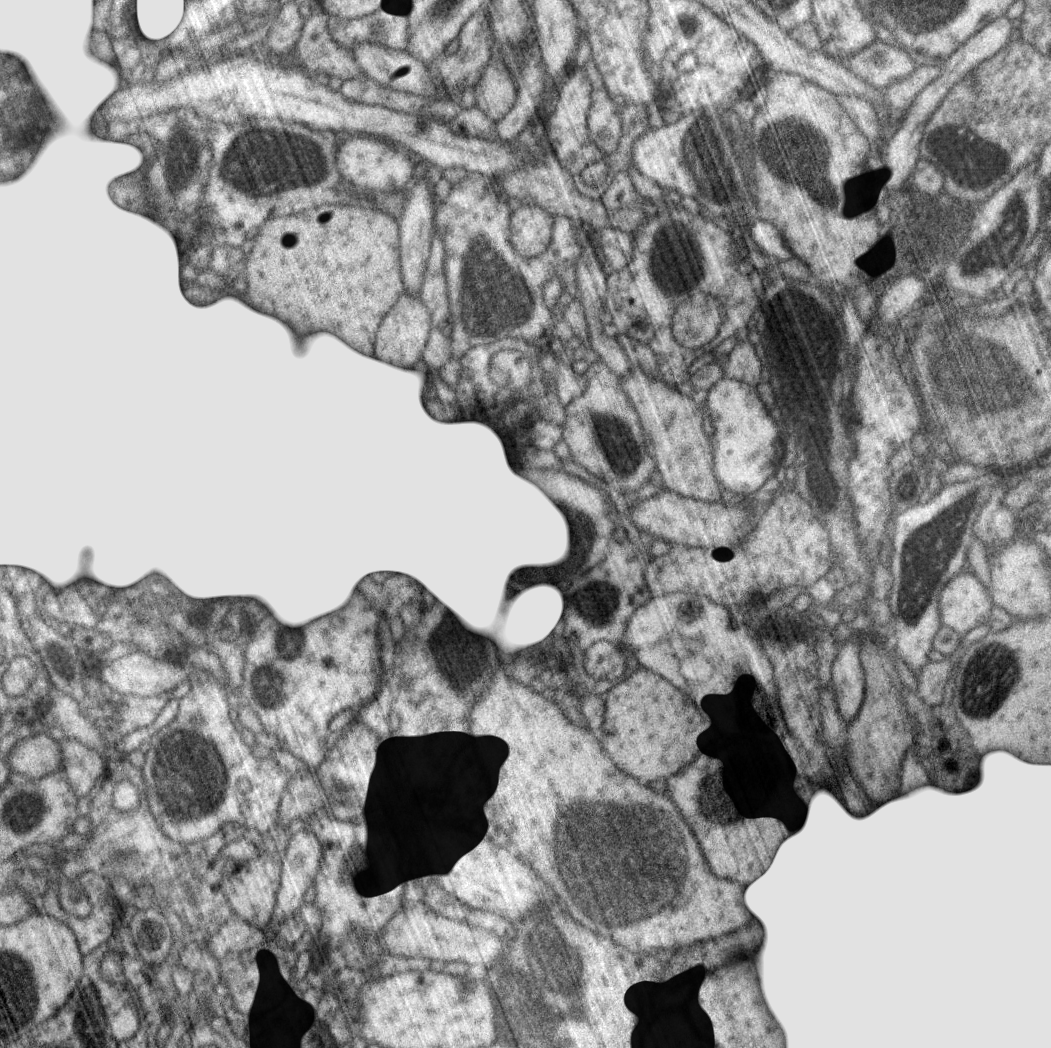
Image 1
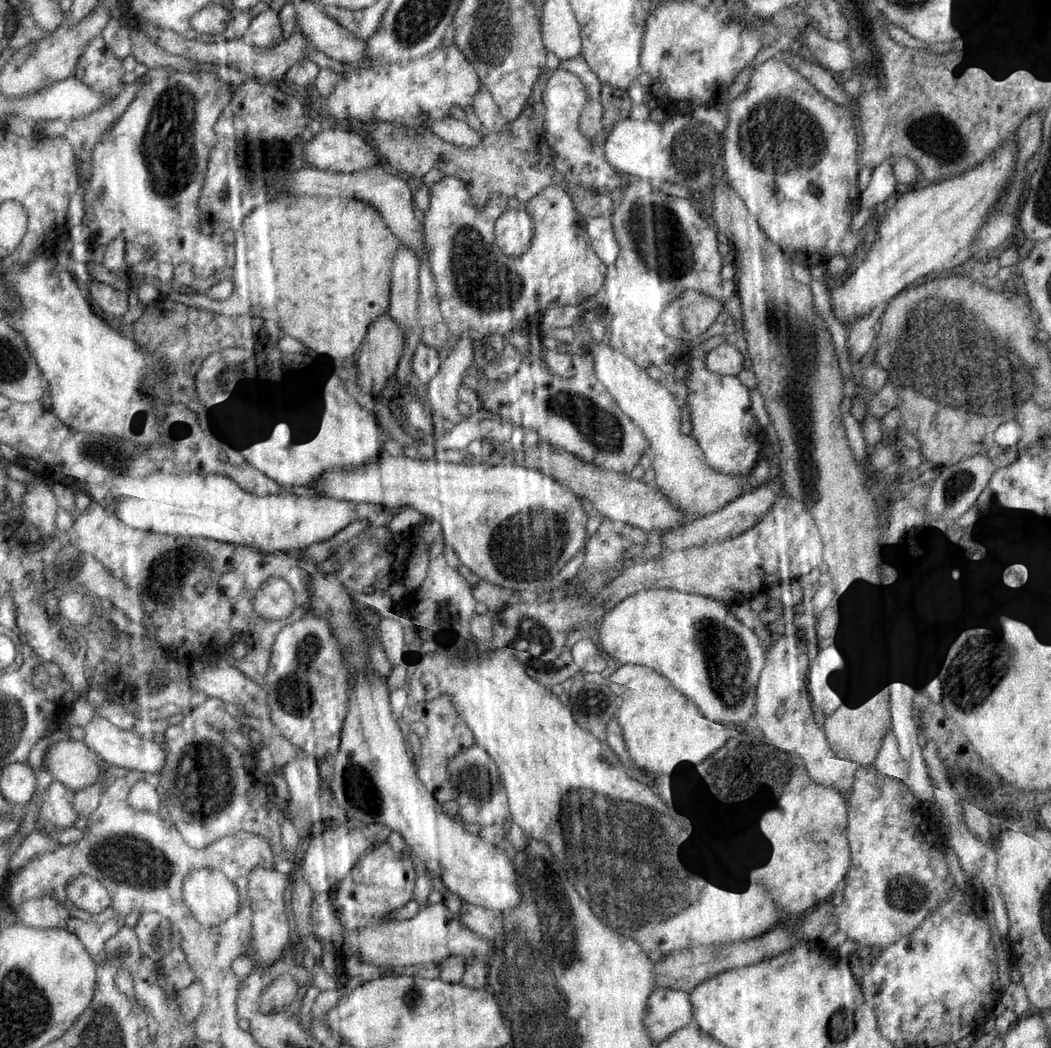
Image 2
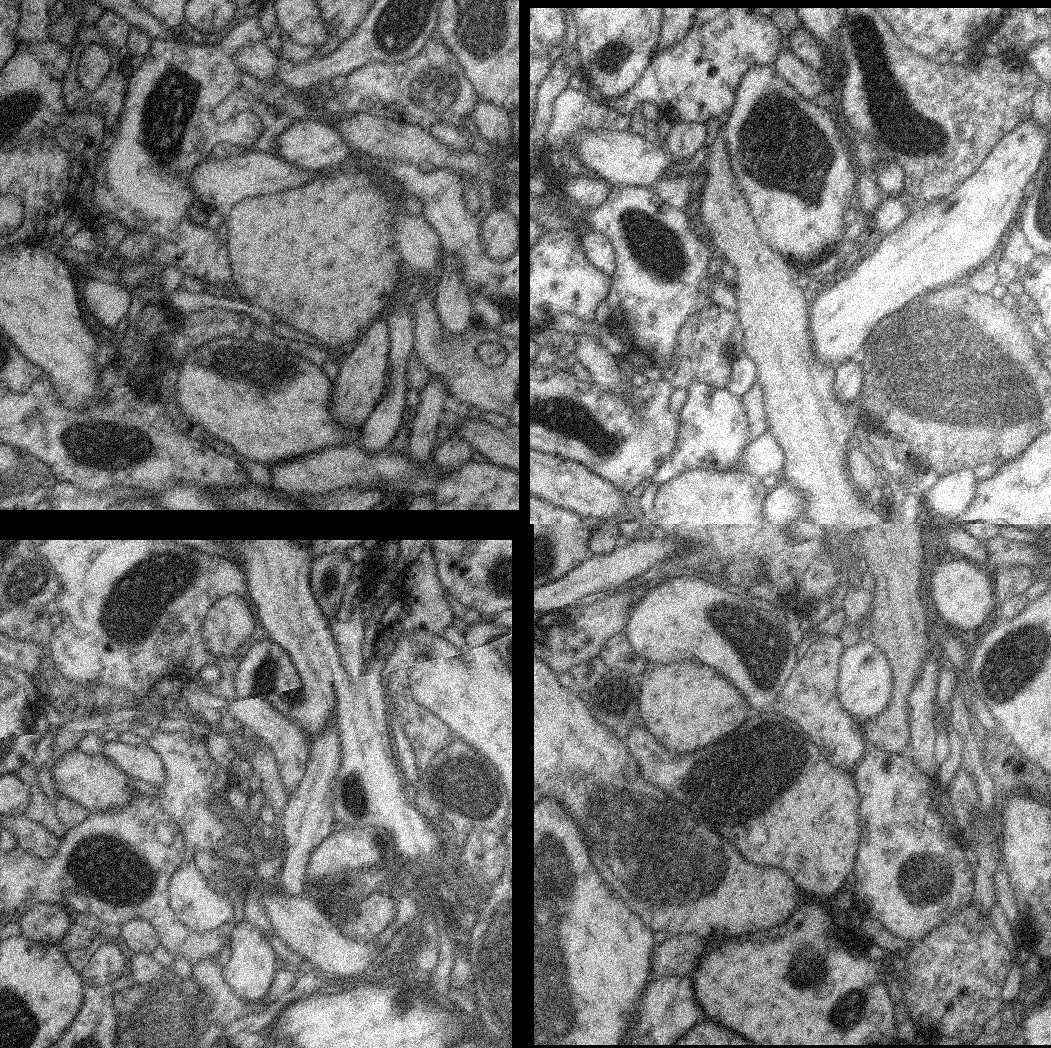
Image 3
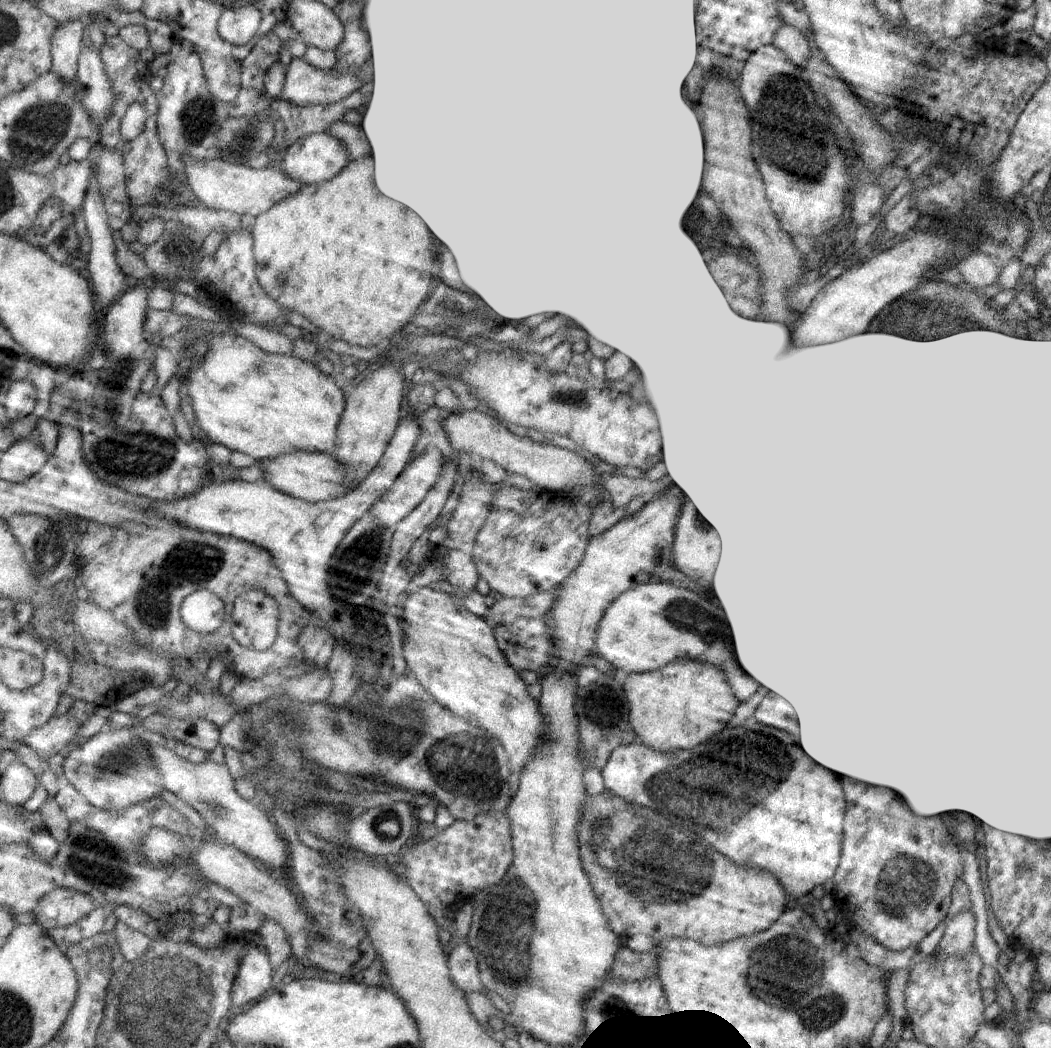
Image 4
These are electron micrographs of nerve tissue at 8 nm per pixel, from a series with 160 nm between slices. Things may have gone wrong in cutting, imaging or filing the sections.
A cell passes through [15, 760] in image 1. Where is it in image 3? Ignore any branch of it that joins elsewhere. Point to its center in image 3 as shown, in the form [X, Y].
[95, 782]

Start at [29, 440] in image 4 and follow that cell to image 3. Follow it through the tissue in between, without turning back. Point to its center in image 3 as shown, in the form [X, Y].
[1, 461]

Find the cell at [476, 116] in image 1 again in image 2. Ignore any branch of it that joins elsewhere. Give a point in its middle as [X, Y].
[458, 133]

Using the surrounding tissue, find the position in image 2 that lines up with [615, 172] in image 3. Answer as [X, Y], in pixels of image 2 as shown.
[613, 157]

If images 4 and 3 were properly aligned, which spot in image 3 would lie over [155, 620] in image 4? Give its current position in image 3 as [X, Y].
[127, 638]

